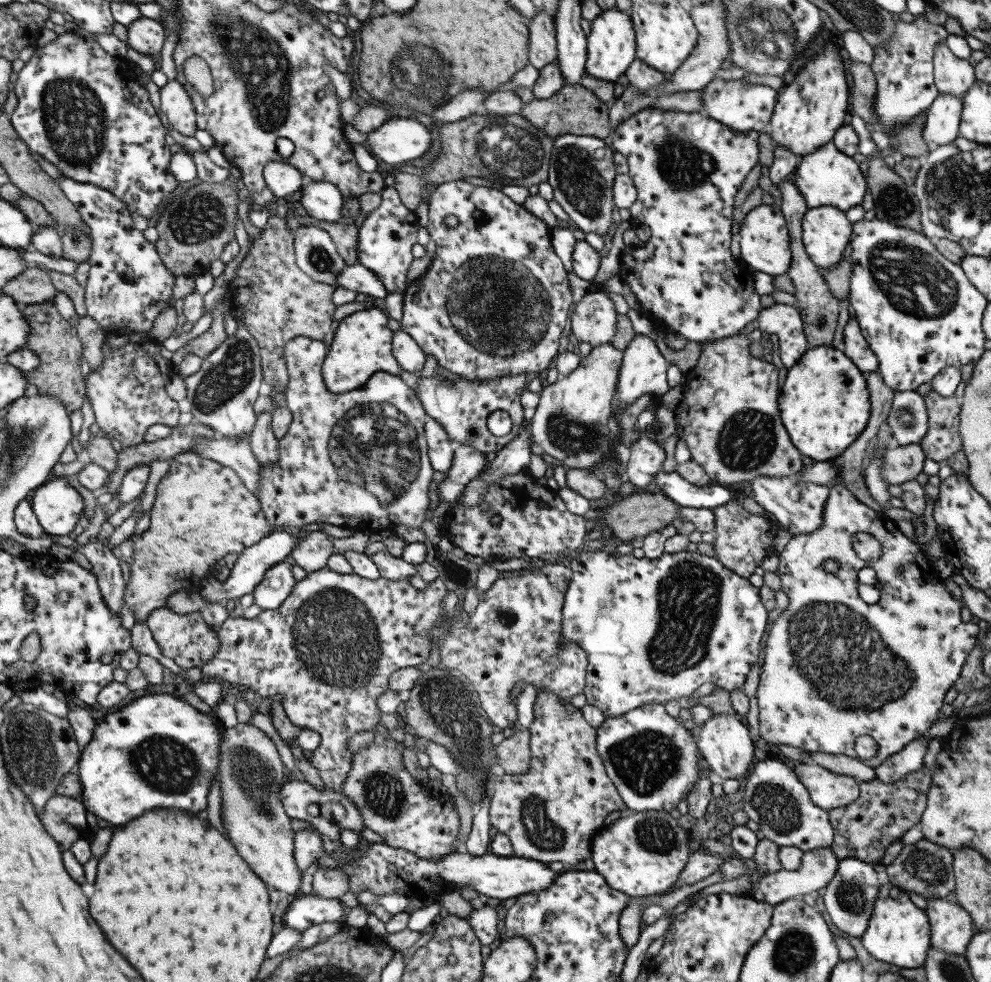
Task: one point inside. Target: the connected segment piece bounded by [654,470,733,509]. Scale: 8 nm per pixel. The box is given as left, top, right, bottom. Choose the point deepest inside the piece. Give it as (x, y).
(680, 491)

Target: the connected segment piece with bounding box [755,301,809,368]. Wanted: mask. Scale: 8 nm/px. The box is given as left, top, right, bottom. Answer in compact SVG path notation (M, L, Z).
M773 303L763 307L755 322L759 322L759 330L765 334L773 334L777 338L779 359L785 368L797 364L797 360L809 348L803 333L802 320L797 309L791 305Z

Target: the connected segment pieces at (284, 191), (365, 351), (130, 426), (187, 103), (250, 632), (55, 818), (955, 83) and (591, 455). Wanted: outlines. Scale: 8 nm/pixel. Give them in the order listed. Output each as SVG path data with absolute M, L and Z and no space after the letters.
M268 163L262 171L264 184L269 188L277 202L283 201L301 188L303 176L289 164Z
M374 306L343 317L334 331L321 363L322 381L329 392L341 394L363 386L373 372L387 372L399 376L402 368L391 354L392 331L387 327L384 310Z
M148 339L137 343L127 343L117 349L110 348L109 344L103 341L101 351L103 351L103 364L99 370L89 372L85 377L85 391L87 395L95 422L101 430L102 436L109 440L119 442L121 447L133 447L143 442L145 430L152 424L163 424L163 426L175 426L179 418L177 403L165 394L165 384L167 380L176 373L170 363L161 357L159 344Z
M175 79L169 80L158 90L159 108L167 118L167 122L175 131L183 136L194 136L196 116L193 103Z
M321 568L321 570L307 573L300 581L296 581L291 589L290 596L287 596L287 598L281 602L281 606L276 610L262 610L262 612L252 620L246 620L243 617L227 618L227 620L215 630L220 643L219 651L215 654L211 662L207 662L207 664L201 666L201 674L208 677L208 679L216 679L222 683L227 682L232 687L241 685L244 691L256 693L260 697L271 698L276 694L283 696L280 704L289 722L298 728L305 727L309 730L313 730L320 736L319 745L311 752L311 756L307 760L311 763L311 766L317 770L317 774L322 780L324 788L340 790L340 786L343 784L347 772L349 772L351 768L350 761L352 760L352 754L349 753L347 740L349 740L351 736L359 734L359 732L371 731L371 727L375 727L378 724L381 711L377 709L377 701L375 700L389 689L389 676L391 676L395 670L399 670L399 668L419 665L429 658L429 652L431 652L432 647L431 638L434 636L433 633L437 633L438 627L442 626L442 601L445 597L445 590L447 590L447 587L443 588L444 582L429 572L426 575L426 579L427 584L423 589L419 590L411 586L409 581L405 579L387 580L380 576L375 580L367 580L367 578L361 578L361 576L357 576L357 574L339 574L327 568Z
M63 795L51 796L38 818L61 851L68 848L75 840L88 841L93 833L87 825L87 814L81 800Z
M945 41L935 43L932 56L933 85L939 94L951 94L962 97L965 90L975 82L973 66L967 59L955 57Z
M610 343L591 346L586 356L581 356L577 368L567 376L543 387L538 393L538 405L529 420L532 442L543 449L543 456L551 463L569 469L587 469L597 472L601 459L611 455L615 446L617 425L610 420L611 398L615 394L622 351Z

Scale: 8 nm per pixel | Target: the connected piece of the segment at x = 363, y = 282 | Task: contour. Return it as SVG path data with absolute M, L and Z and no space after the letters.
M359 262L347 266L346 270L339 274L336 282L338 282L338 286L335 289L345 288L374 298L384 298L388 295L379 278Z

